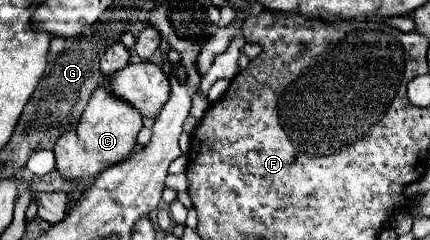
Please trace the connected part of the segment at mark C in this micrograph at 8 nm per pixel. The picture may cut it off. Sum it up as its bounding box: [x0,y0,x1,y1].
[53,76,143,180]

